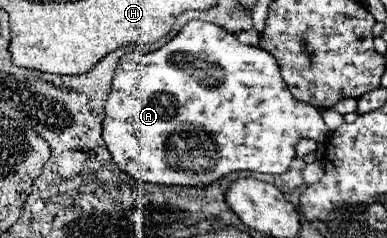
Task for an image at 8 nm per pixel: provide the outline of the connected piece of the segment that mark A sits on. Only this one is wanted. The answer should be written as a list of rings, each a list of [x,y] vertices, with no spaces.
[[[190,21],[184,25],[184,29],[172,39],[168,41],[162,49],[152,51],[152,53],[128,53],[120,59],[120,65],[116,69],[114,81],[112,81],[112,93],[106,101],[106,119],[102,121],[102,139],[114,159],[114,163],[130,177],[142,181],[142,183],[156,183],[156,185],[188,185],[188,187],[196,187],[196,185],[210,185],[222,177],[226,177],[228,173],[234,171],[254,171],[254,173],[270,173],[270,175],[282,175],[290,169],[290,163],[296,155],[296,143],[302,137],[314,139],[318,143],[324,143],[330,135],[330,129],[326,127],[320,111],[308,103],[300,103],[298,99],[292,97],[292,93],[288,91],[286,83],[280,77],[280,67],[276,63],[276,59],[272,59],[272,55],[268,55],[268,51],[260,49],[260,47],[250,47],[244,45],[236,39],[236,35],[224,31],[222,27],[214,25],[214,23],[206,23],[206,21]]]

